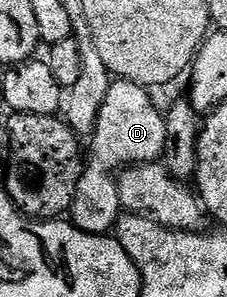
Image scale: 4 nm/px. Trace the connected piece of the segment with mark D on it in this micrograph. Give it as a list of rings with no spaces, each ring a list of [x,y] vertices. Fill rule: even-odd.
[[[126,81],[112,82],[109,93],[105,93],[105,105],[101,105],[101,113],[97,117],[95,134],[90,136],[91,159],[86,160],[81,177],[77,181],[75,196],[71,202],[69,212],[70,222],[75,224],[90,235],[106,235],[114,232],[115,222],[119,220],[121,208],[119,205],[119,184],[116,172],[124,165],[136,163],[154,163],[162,156],[165,149],[165,115],[162,110],[155,108],[155,103],[150,99],[148,88],[139,87],[135,83]]]

